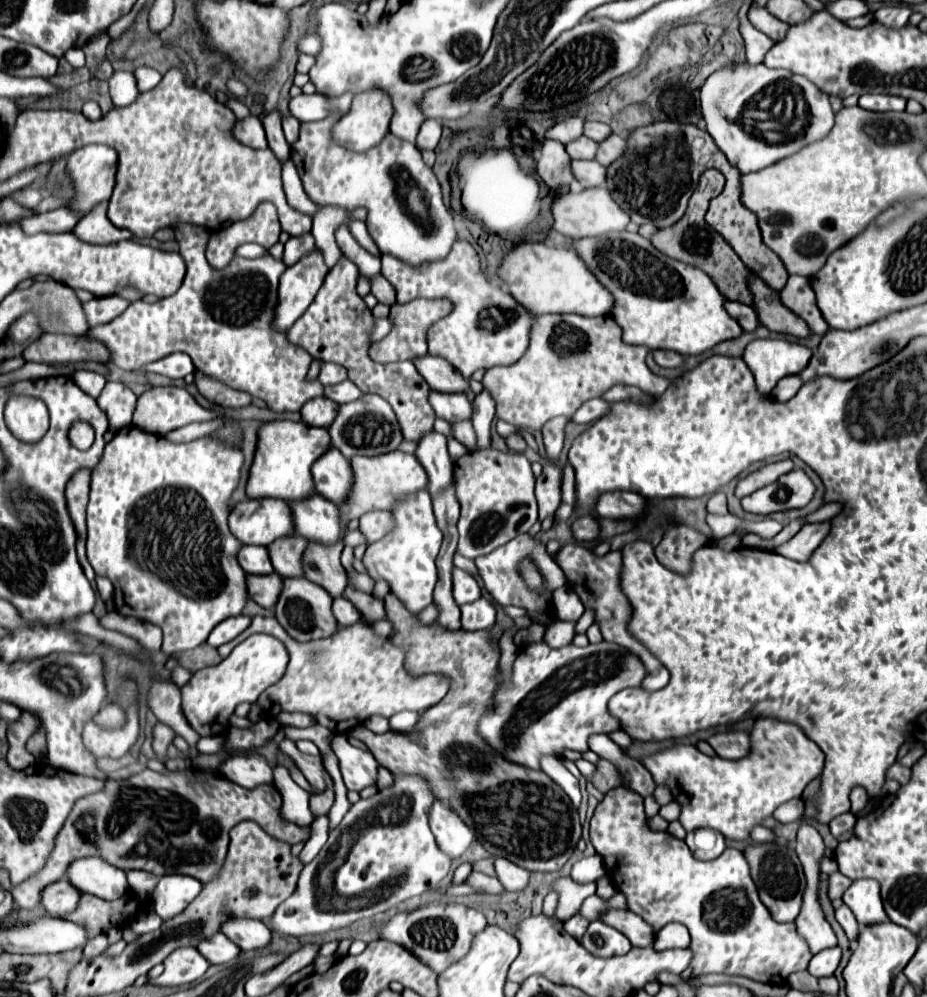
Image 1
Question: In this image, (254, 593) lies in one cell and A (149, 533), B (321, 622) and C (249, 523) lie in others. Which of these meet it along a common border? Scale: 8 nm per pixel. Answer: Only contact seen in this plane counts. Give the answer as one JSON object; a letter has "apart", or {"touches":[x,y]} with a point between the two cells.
{"A":{"touches":[245,586]},"B":{"touches":[279,594]},"C":"apart"}

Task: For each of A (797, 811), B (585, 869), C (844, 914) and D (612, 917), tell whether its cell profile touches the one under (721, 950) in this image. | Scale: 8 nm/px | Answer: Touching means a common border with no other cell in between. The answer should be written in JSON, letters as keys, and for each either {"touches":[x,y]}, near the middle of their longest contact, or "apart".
{"A":"apart","B":{"touches":[603,864]},"C":"apart","D":{"touches":[641,918]}}

